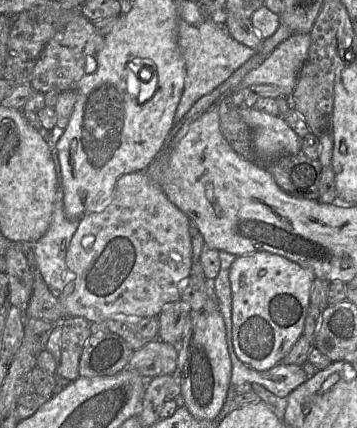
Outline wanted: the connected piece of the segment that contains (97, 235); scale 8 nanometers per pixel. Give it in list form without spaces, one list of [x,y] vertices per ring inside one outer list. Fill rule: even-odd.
[[[281,23],[271,37],[263,40],[255,55],[211,93],[202,96],[194,103],[183,118],[172,127],[164,141],[163,148],[145,170],[122,175],[117,180],[105,208],[99,212],[90,212],[80,219],[66,253],[66,273],[64,275],[64,288],[74,281],[74,290],[68,295],[62,291],[58,297],[65,317],[78,316],[92,323],[109,318],[158,316],[166,304],[181,298],[182,287],[191,275],[192,250],[189,218],[168,199],[159,186],[168,169],[170,154],[186,134],[192,122],[228,98],[242,78],[250,70],[257,68],[280,43],[291,35],[293,35],[291,29]]]

